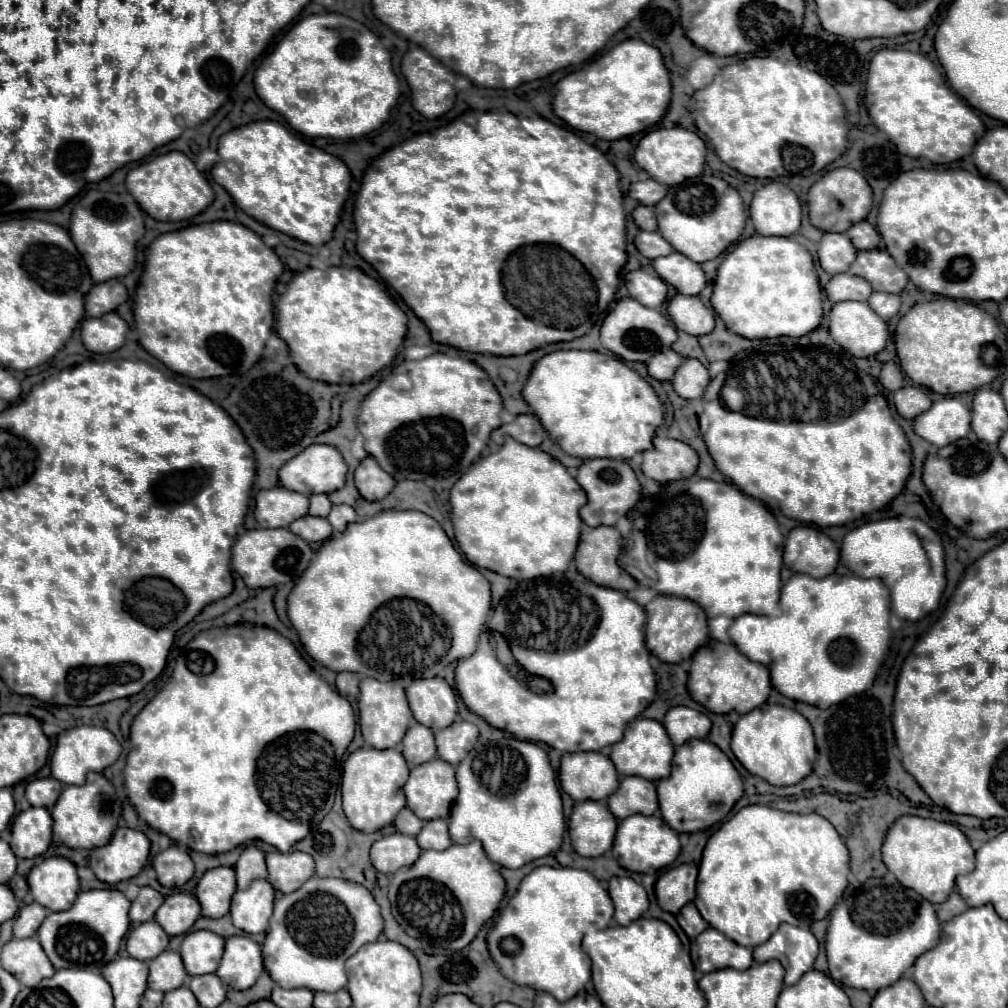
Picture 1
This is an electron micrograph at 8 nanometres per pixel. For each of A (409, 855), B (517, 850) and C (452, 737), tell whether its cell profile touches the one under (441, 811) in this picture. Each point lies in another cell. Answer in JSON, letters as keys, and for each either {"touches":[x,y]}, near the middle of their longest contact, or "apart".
{"A":"apart","B":{"touches":[456,795]},"C":{"touches":[447,762]}}

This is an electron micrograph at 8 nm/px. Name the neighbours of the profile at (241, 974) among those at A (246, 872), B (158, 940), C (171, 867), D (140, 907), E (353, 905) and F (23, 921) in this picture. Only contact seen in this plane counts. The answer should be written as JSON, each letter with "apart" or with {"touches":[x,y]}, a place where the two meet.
{"A":"apart","B":"apart","C":"apart","D":"apart","E":{"touches":[262,958]},"F":"apart"}

